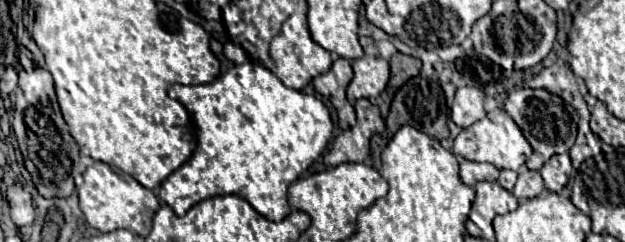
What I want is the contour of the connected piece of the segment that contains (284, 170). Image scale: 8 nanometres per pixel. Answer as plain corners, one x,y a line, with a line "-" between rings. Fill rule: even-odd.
245,63
245,65
237,65
233,69
229,69
225,75
217,77
213,83
205,83
205,85
173,85
168,91
169,97
177,101
181,101
185,105
185,109
189,111
195,127
197,127
197,149
201,149
201,153
193,153
191,159
187,159
175,173
171,173
161,185
159,185
159,199
163,199
173,211
177,217
183,217
195,203
203,201
203,199
209,199
209,197
215,197
215,195
239,195
243,199
247,199
253,209
257,213
261,213
265,219
269,221
283,221
291,209
289,209
289,203
287,203
287,187
289,183
293,183
295,179
299,179
303,175
303,171
307,171
307,167
323,153
323,149
327,147
329,139
331,139
331,131
333,131
333,123
331,123
331,115
327,111
327,107
313,95
305,95
301,91
295,91
295,89
289,89
285,87
267,67
263,65
257,65
257,63

